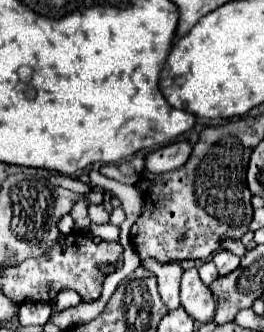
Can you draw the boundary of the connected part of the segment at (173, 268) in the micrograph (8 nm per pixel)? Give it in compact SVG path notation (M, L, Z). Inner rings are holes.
M152 258L142 262L142 267L153 272L157 279L158 291L168 310L180 308L180 276L184 270L179 263L160 263Z

